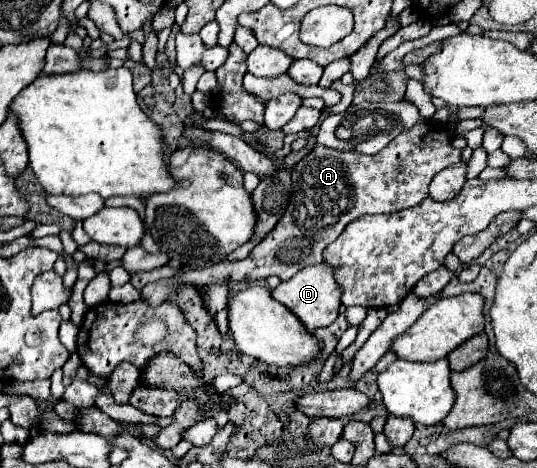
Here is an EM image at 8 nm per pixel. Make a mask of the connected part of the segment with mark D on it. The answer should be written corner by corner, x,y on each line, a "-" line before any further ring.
321,262
317,266
307,266
299,270
291,280
281,282
275,290
271,290
271,296
287,306
301,322
303,326
313,332
321,326
331,326
335,318
339,316
339,306
341,306
341,288
335,282
335,270
329,268
327,262

